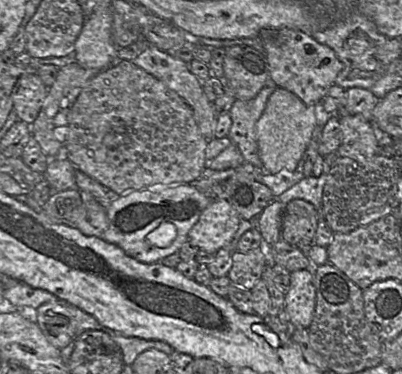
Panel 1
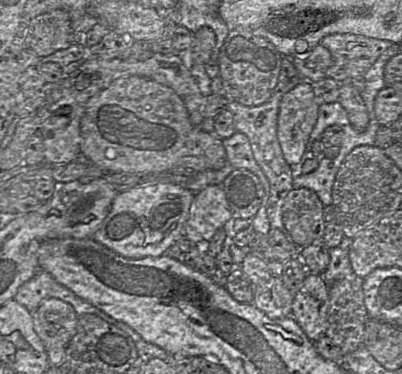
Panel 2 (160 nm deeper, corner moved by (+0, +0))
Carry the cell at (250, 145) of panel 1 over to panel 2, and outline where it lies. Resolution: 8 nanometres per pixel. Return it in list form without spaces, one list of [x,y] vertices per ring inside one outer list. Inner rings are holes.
[[[283,57],[277,86],[266,103],[256,107],[246,107],[235,101],[229,101],[227,106],[227,110],[233,115],[236,132],[242,133],[248,138],[253,156],[269,182],[270,197],[267,204],[267,213],[271,227],[284,233],[286,232],[283,223],[282,206],[288,193],[294,189],[294,176],[293,169],[283,157],[277,138],[278,112],[282,97],[302,82],[303,80],[293,65],[291,58]]]

